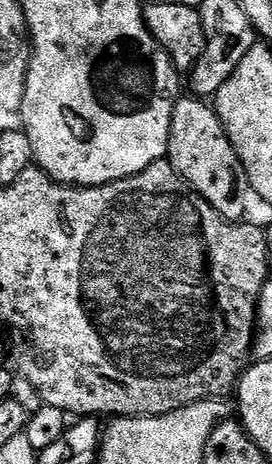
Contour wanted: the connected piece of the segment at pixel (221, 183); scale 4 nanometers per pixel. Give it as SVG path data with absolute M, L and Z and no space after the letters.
M178 98L173 106L168 162L173 164L191 190L197 195L202 195L224 219L244 220L248 216L245 214L249 211L249 197L251 198L244 166L214 108L204 98L188 98Z

